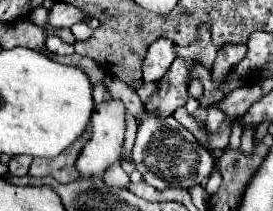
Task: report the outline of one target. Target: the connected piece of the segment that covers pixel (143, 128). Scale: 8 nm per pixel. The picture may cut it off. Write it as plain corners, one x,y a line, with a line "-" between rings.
116,76
106,78
106,86
112,98
122,100
122,104
126,106
126,110
134,116
140,116
140,126
138,126
138,136
134,142
134,150
132,150
132,158
136,164
136,170
142,174
142,178
154,186
156,190
164,190
164,188
192,188
194,184
202,184
204,178
210,176
214,160
210,156
208,150
204,150
196,138
192,136
190,130
186,130
182,124
178,124
172,116
170,118
160,118
156,114
150,114
144,110
142,100
138,98
138,94
128,88
128,84
124,84
122,80
116,80

